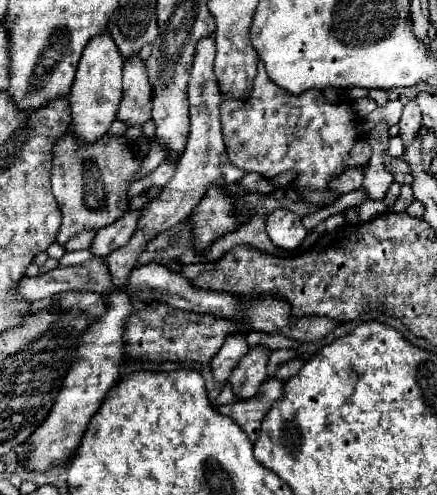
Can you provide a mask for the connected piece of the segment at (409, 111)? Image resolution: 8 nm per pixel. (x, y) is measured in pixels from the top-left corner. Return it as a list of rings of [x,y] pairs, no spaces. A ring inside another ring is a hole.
[[[407,102],[403,108],[403,116],[399,120],[399,136],[403,140],[403,146],[409,146],[415,140],[419,128],[421,128],[419,106],[415,102]]]

